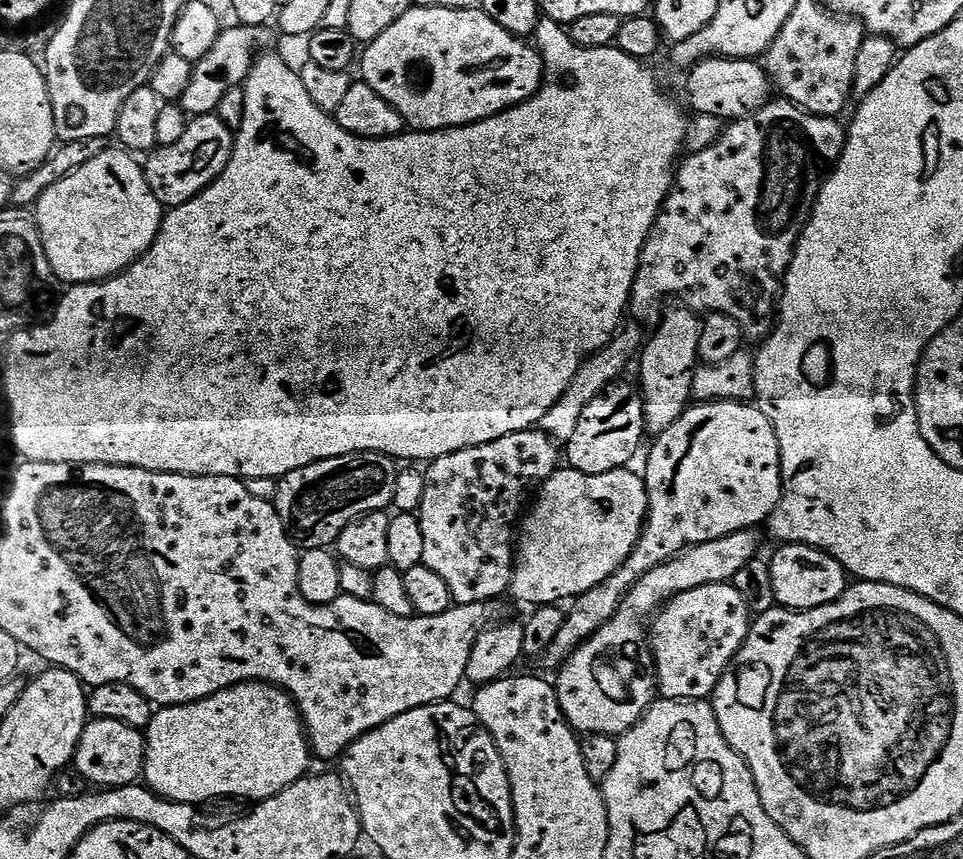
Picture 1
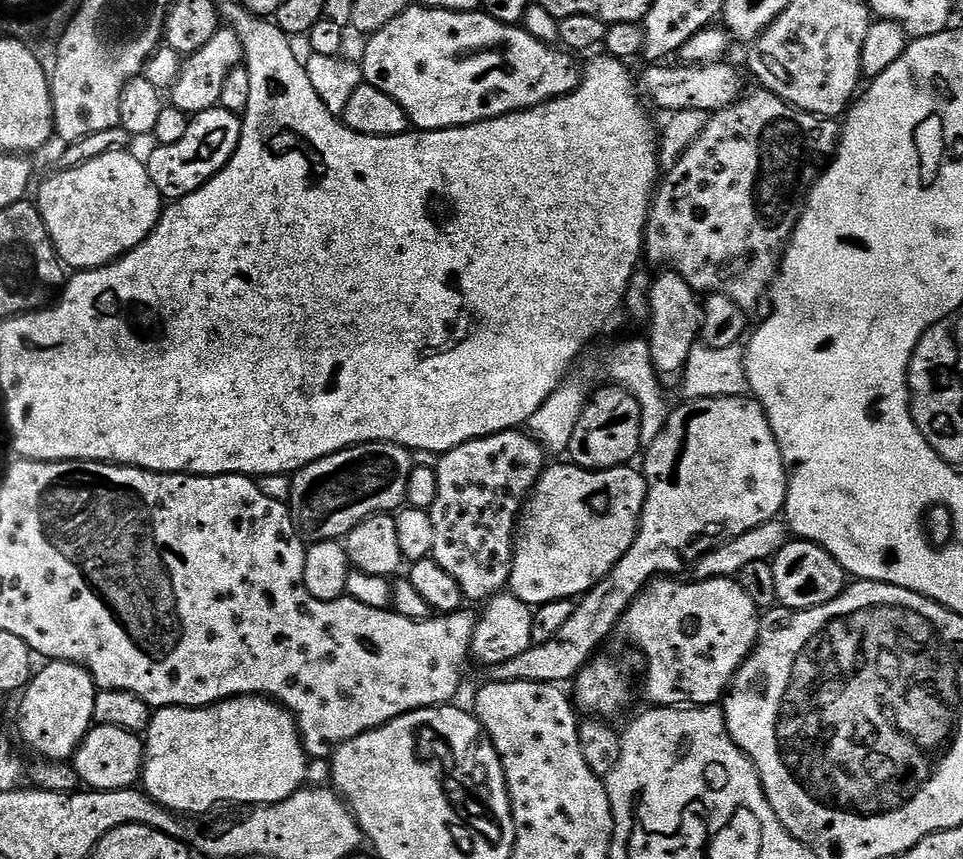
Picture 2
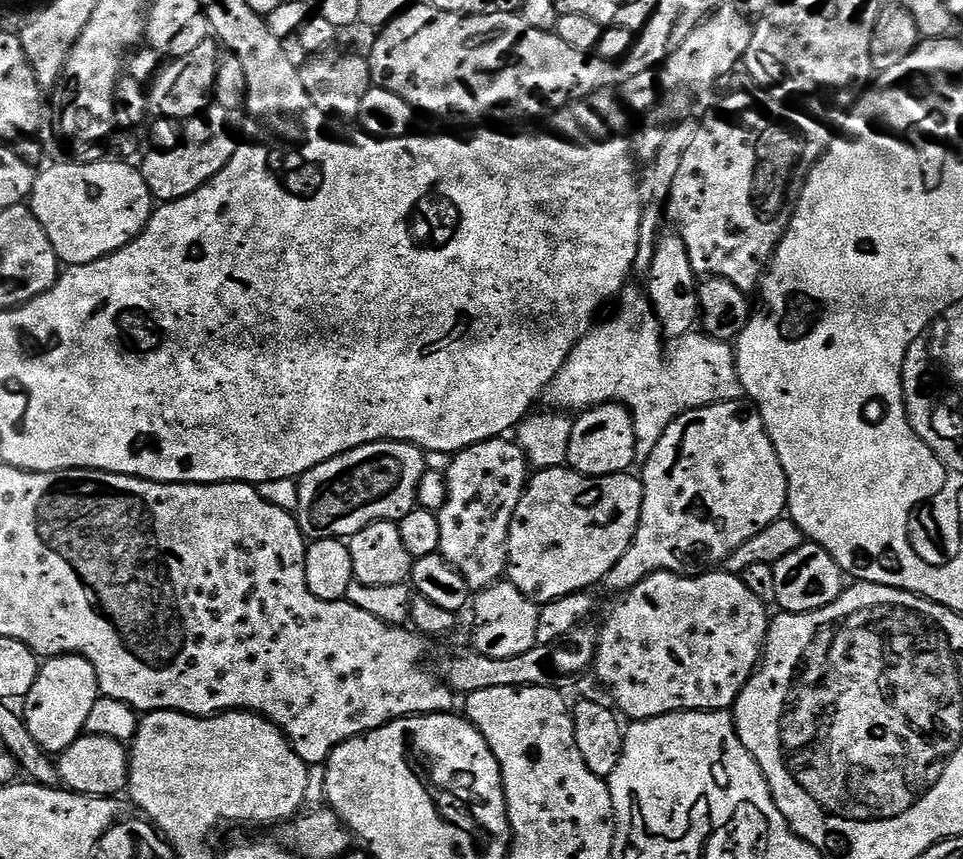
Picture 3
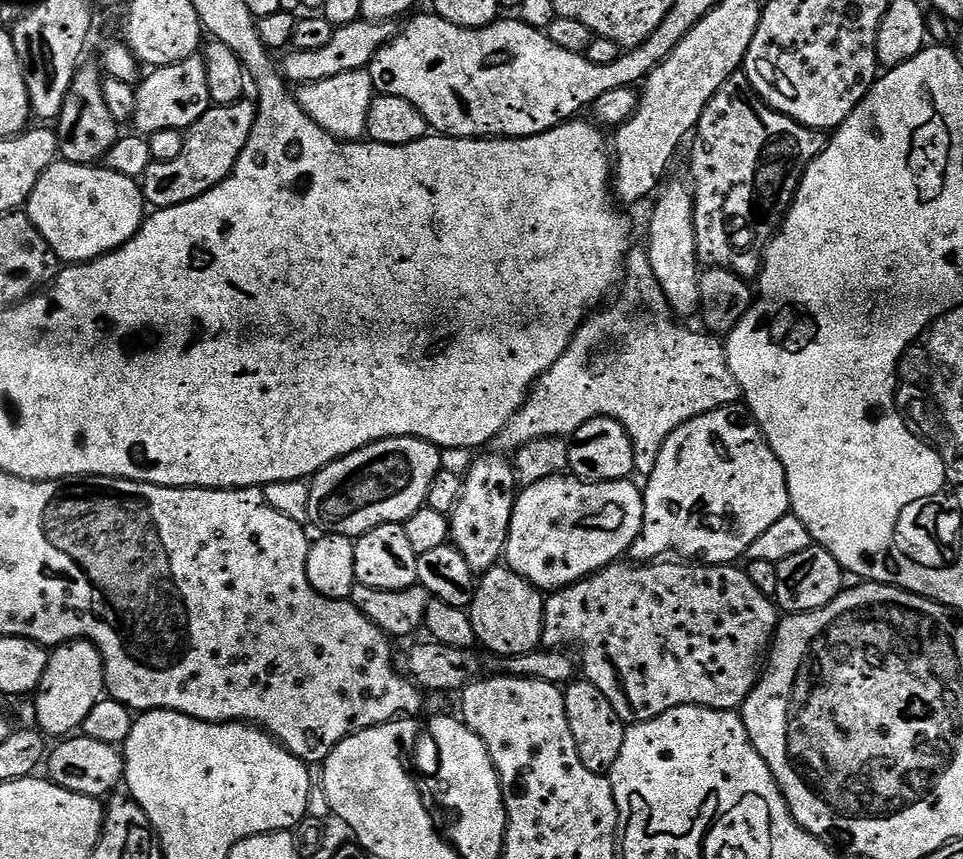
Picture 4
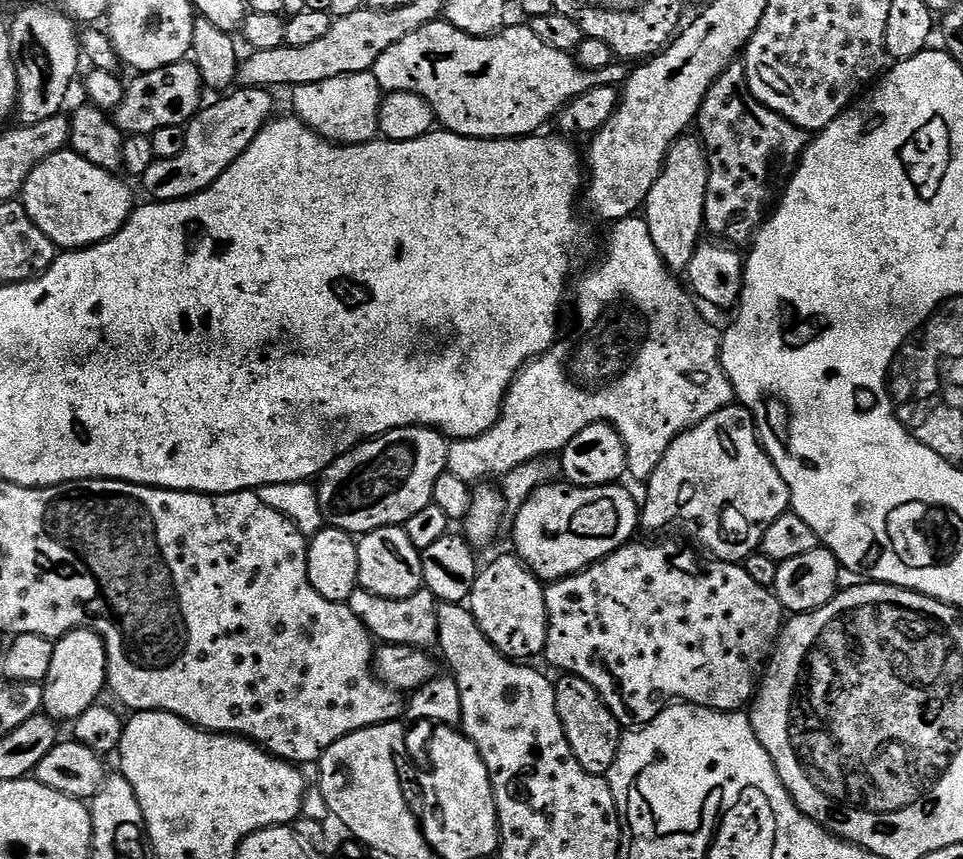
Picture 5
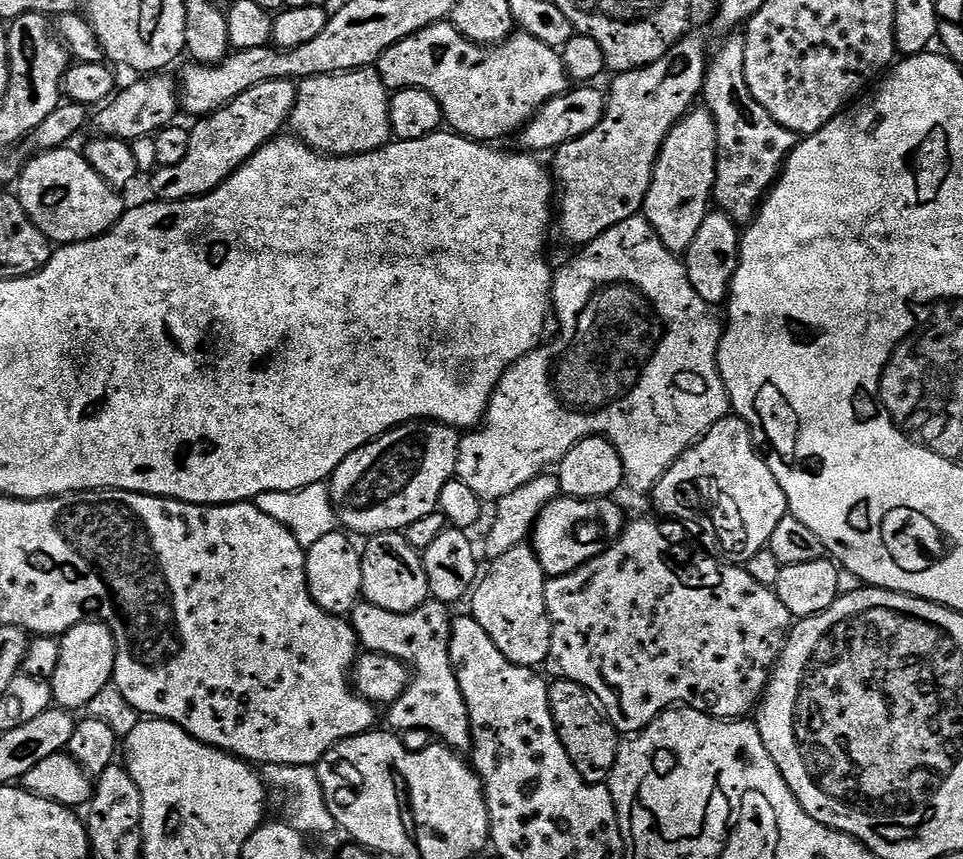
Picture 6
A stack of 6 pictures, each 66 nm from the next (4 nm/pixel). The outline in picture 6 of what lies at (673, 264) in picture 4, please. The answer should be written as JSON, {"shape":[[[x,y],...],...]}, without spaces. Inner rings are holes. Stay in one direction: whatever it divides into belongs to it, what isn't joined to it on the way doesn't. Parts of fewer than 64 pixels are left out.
{"shape":[[[700,106],[681,118],[668,131],[668,137],[664,139],[664,145],[660,148],[656,159],[656,168],[652,171],[650,190],[644,196],[642,215],[650,222],[650,226],[654,226],[658,238],[662,238],[662,242],[671,252],[683,254],[688,251],[690,242],[694,242],[694,234],[698,234],[698,226],[702,226],[702,222],[708,217],[715,190],[716,127],[707,107]]]}

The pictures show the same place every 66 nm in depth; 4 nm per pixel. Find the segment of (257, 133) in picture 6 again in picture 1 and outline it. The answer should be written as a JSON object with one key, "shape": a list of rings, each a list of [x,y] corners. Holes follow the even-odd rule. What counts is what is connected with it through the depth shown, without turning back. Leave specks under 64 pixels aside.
{"shape":[[[215,114],[189,119],[186,134],[178,142],[157,147],[143,161],[144,177],[158,202],[168,210],[190,202],[197,194],[213,184],[232,157],[234,132]]]}

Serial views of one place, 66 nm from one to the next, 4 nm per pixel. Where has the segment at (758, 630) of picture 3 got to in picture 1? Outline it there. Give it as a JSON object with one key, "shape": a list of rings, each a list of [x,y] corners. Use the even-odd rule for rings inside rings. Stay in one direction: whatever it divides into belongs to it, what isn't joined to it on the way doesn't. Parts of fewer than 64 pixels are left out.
{"shape":[[[731,582],[686,590],[667,601],[650,624],[658,692],[666,700],[707,701],[746,642],[753,617]]]}

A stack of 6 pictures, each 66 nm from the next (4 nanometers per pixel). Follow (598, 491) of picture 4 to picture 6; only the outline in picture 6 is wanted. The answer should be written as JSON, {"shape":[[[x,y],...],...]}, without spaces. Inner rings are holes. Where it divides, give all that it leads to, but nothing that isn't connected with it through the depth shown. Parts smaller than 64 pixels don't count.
{"shape":[[[557,498],[542,510],[532,528],[530,547],[542,566],[545,577],[565,576],[580,568],[588,560],[602,554],[620,538],[626,527],[624,512],[612,498],[573,500]]]}

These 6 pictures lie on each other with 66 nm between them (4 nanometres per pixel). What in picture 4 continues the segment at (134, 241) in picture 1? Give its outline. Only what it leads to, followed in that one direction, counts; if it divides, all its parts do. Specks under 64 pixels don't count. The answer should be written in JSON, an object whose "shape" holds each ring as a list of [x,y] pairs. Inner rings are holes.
{"shape":[[[57,162],[52,164],[40,175],[38,178],[38,182],[34,186],[32,193],[30,194],[30,198],[28,199],[28,203],[26,205],[26,215],[32,220],[33,226],[38,229],[38,231],[42,234],[42,238],[48,243],[48,247],[52,249],[53,257],[57,261],[63,262],[65,265],[70,264],[85,264],[88,260],[96,260],[99,256],[105,256],[107,252],[112,252],[116,248],[121,248],[122,245],[128,241],[134,233],[140,229],[141,224],[144,223],[146,219],[146,211],[144,212],[144,208],[146,209],[146,201],[144,199],[144,194],[139,183],[136,184],[131,175],[127,171],[117,170],[115,172],[112,168],[100,168],[104,166],[93,166],[91,164],[70,164],[67,162]]]}

